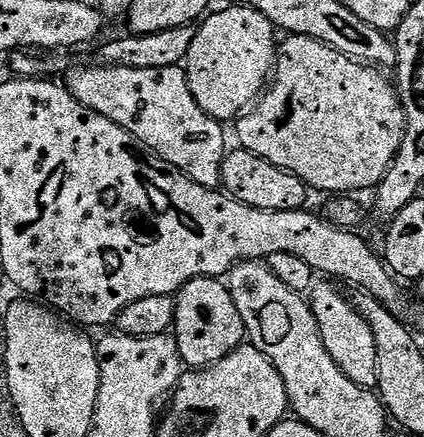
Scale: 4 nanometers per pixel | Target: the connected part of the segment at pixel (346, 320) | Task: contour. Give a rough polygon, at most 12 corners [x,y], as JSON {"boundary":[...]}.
{"boundary":[[336,284],[311,290],[317,330],[343,375],[376,390],[375,335]]}

